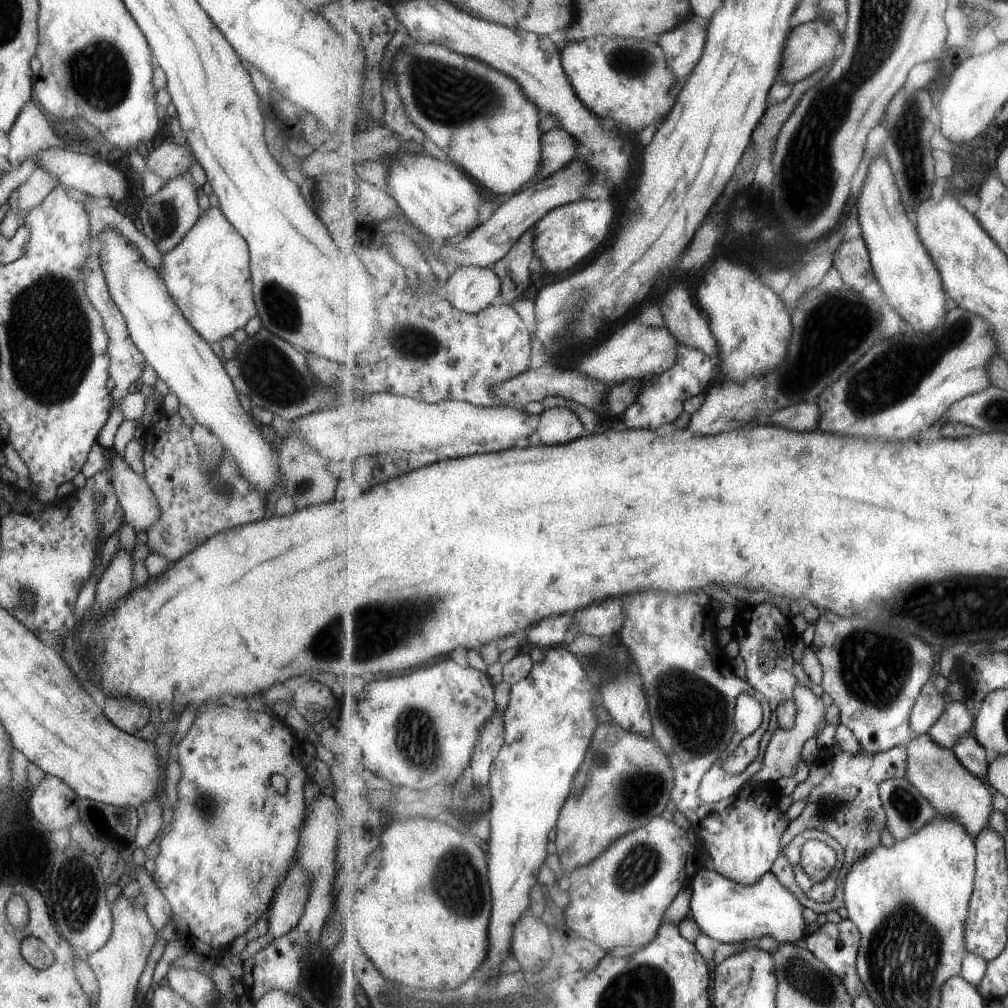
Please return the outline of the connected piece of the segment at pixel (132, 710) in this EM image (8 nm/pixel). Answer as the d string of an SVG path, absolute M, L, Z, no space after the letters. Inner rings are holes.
M105 698L102 710L116 728L131 735L151 722L150 706L132 702L130 698Z

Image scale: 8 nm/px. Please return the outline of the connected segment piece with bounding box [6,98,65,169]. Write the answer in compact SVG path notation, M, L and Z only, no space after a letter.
M34 98L23 106L16 124L12 126L8 136L10 151L6 156L12 164L12 169L17 169L14 164L32 158L36 152L46 148L65 148L60 135L52 128L46 119L45 113L40 112Z

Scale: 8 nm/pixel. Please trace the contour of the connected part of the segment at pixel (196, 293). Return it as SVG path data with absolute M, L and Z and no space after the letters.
M211 206L205 210L198 222L182 238L182 242L170 252L162 254L162 268L158 270L158 274L164 280L168 294L172 296L174 304L184 314L188 324L196 330L196 334L202 340L210 344L222 340L225 336L231 336L238 328L245 328L250 319L258 316L252 290L248 242L245 242L238 230L230 224L220 207Z

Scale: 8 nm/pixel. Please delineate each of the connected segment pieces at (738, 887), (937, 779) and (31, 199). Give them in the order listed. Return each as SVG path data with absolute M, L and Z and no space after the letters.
M707 861L706 864L705 867L696 868L696 877L692 882L692 917L712 939L726 944L746 944L765 939L764 936L772 936L780 943L805 945L812 936L804 918L806 906L790 888L784 886L774 871L768 872L760 884L744 886L731 877L720 874L712 861Z
M930 733L915 737L908 747L907 777L921 791L924 791L941 816L950 816L950 818L956 818L958 822L962 822L970 830L974 840L978 840L978 836L984 830L993 828L990 826L990 818L996 812L994 794L980 776L976 776L972 774L971 770L968 770L955 750L944 748L942 744L938 744Z
M37 167L33 171L33 175L29 177L27 183L18 187L20 190L20 204L18 204L20 224L24 223L24 216L28 214L28 210L32 210L34 206L40 204L56 186L58 186L58 182L46 170Z

